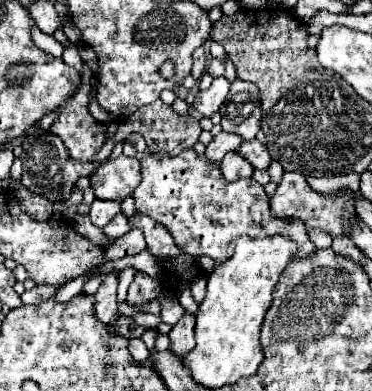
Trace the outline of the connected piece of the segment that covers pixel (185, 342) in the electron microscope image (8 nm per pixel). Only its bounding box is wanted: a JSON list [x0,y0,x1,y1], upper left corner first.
[170,312,194,358]

